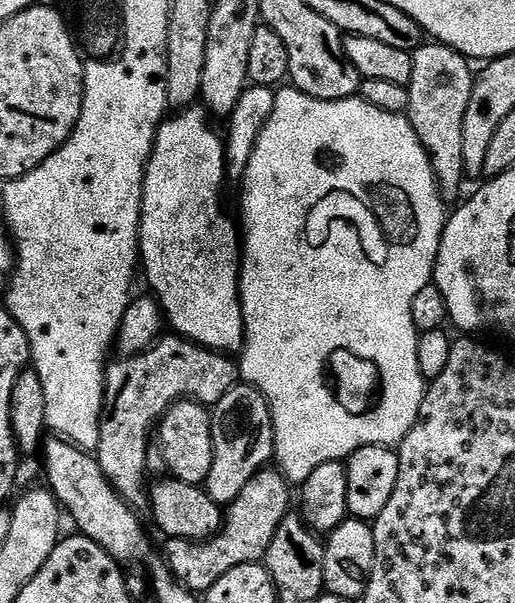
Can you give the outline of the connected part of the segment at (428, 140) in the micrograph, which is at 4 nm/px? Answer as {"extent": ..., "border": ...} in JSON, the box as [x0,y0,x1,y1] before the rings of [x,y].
{"extent":[408,43,476,199],"border":[[[423,43],[412,56],[412,79],[408,86],[410,125],[426,148],[443,198],[450,199],[461,191],[462,180],[468,177],[464,167],[464,117],[472,99],[476,73],[470,70],[471,62],[467,58],[441,43]]]}

